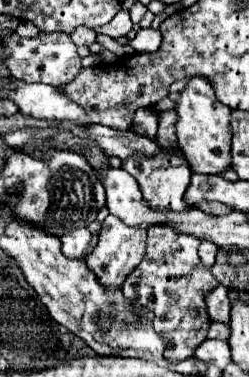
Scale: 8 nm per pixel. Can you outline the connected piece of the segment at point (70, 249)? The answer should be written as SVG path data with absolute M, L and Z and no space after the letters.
M73 228L73 230L67 230L63 236L61 236L61 250L67 258L81 258L85 256L85 250L87 250L87 244L91 240L91 232L87 228Z

